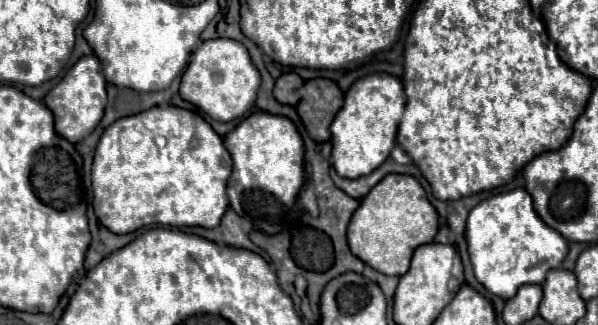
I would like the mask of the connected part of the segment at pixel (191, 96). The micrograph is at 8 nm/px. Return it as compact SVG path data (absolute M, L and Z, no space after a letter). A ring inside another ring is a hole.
M216 38L216 40L202 42L192 52L178 94L182 100L194 104L198 110L208 114L212 120L230 122L234 118L244 116L252 108L258 88L260 88L260 74L256 66L250 62L244 44L236 40Z

